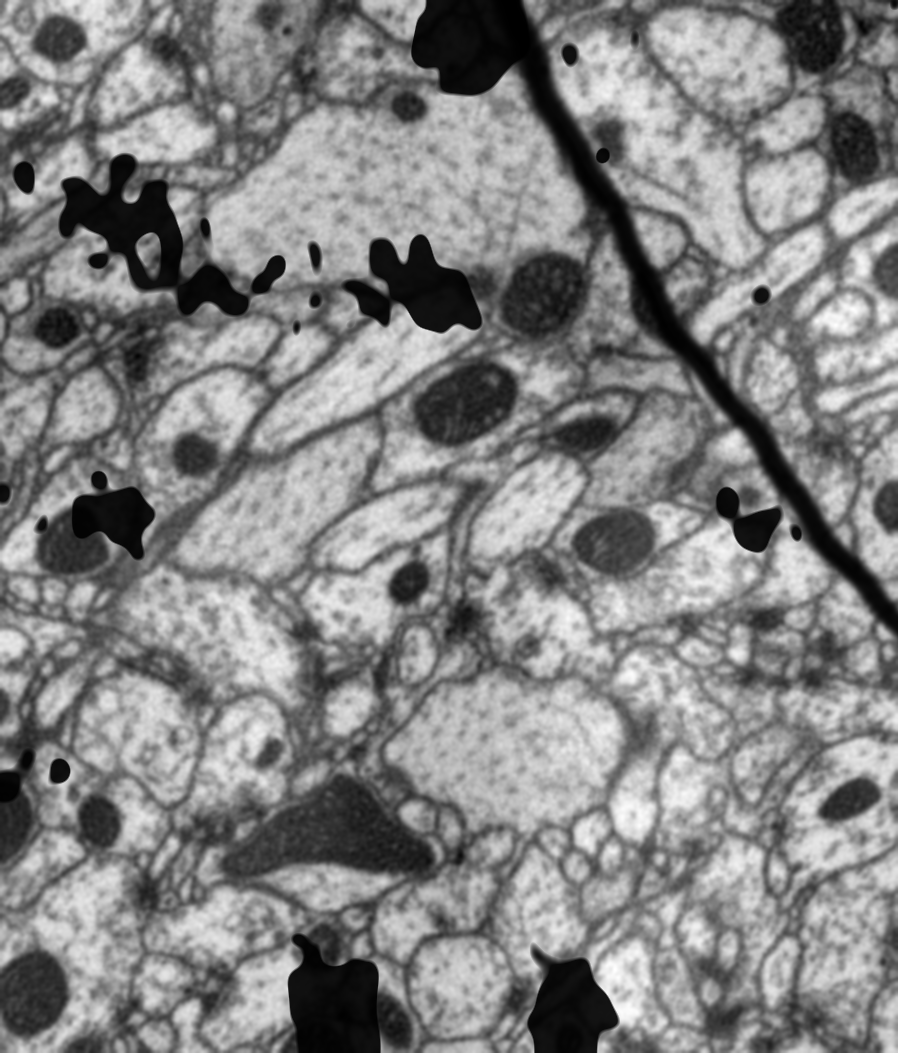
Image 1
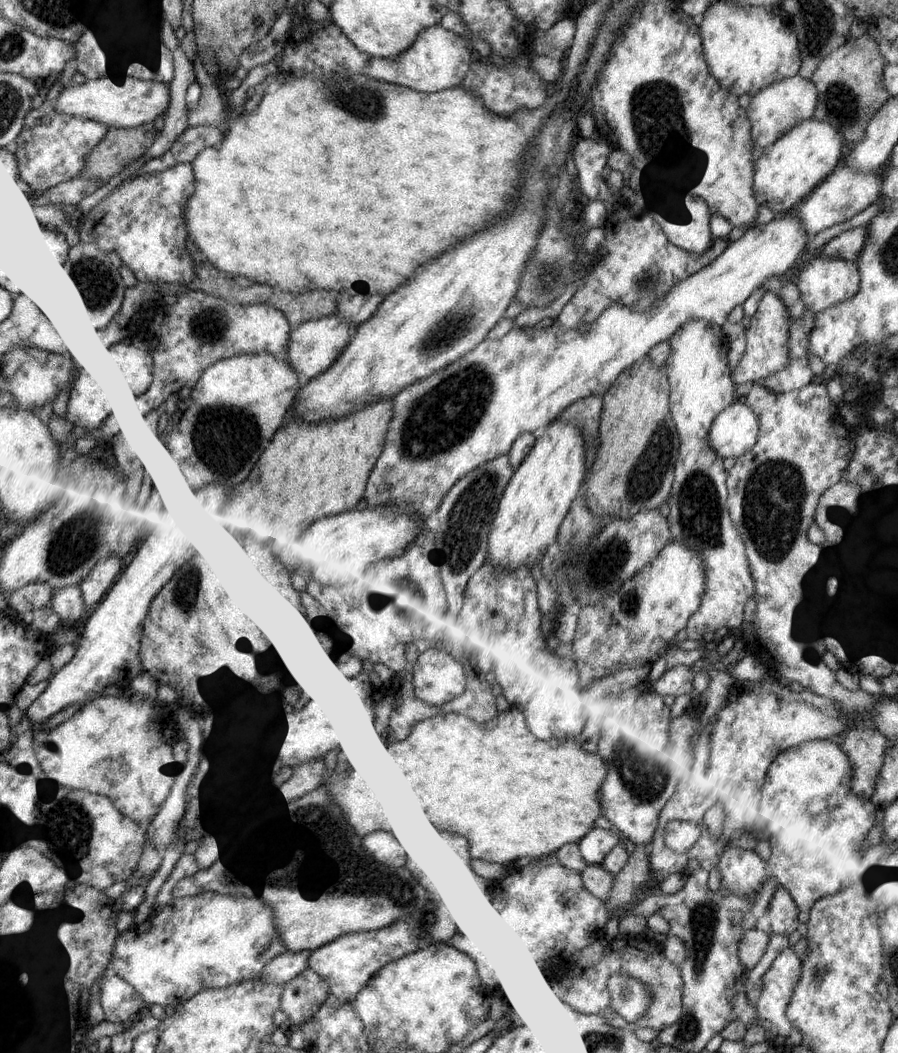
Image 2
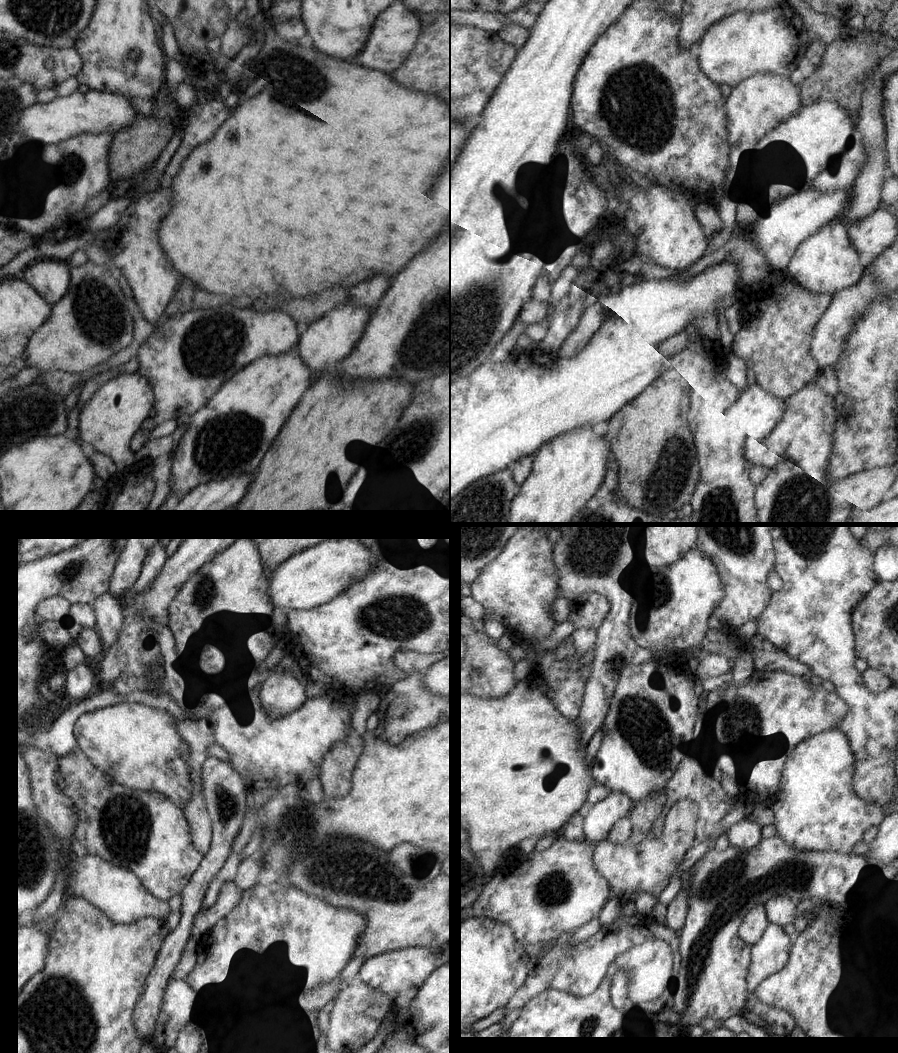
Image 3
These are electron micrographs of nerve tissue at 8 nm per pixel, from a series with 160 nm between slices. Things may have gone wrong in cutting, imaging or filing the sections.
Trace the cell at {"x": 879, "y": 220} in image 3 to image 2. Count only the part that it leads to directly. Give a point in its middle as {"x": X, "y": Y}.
{"x": 848, "y": 245}

